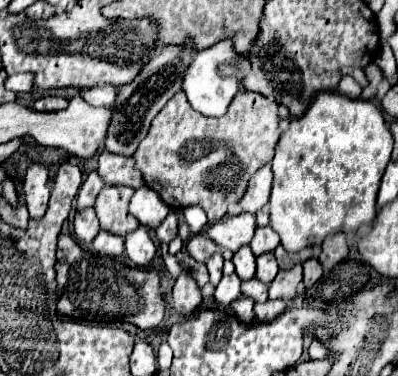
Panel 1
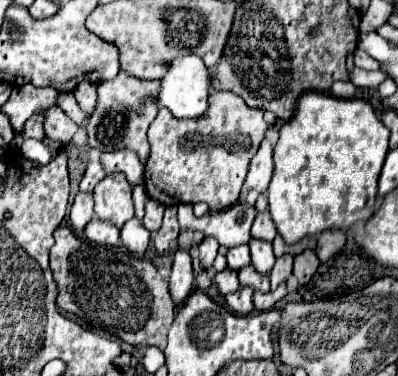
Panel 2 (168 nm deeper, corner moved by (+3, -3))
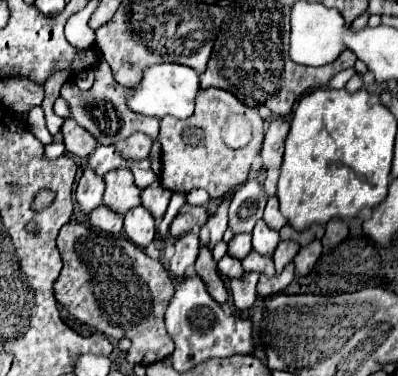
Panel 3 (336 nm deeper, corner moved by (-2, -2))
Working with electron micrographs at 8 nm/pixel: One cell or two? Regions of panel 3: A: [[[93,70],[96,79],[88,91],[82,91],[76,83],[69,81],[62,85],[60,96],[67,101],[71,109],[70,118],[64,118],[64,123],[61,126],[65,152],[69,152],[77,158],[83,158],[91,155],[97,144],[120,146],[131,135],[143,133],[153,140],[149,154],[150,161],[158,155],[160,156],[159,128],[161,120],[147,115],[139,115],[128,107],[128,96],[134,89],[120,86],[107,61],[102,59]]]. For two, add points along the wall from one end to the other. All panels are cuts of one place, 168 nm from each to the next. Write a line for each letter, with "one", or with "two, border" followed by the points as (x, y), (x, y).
A: two, border (70, 117), (84, 128), (97, 143)

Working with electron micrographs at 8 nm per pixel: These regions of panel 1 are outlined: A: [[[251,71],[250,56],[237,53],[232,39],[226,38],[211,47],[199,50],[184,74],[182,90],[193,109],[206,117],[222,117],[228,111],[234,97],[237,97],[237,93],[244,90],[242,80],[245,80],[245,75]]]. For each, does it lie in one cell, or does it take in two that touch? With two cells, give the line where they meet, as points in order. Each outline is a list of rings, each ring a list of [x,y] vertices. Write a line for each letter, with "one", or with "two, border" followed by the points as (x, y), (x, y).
A: one

